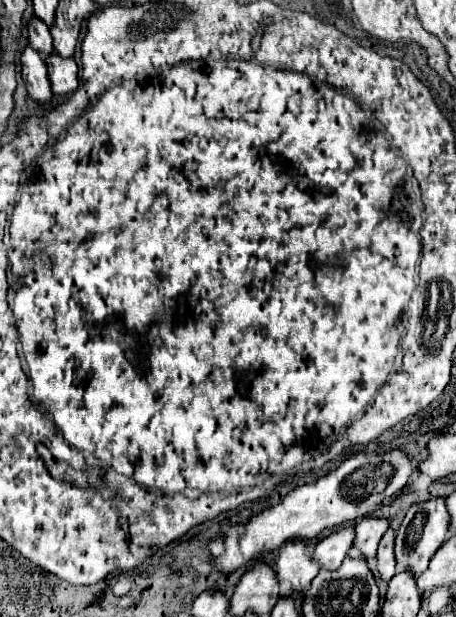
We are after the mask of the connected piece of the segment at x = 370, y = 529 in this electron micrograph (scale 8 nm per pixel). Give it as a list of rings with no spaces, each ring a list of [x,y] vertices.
[[[362,519],[356,527],[354,527],[354,543],[352,547],[360,549],[362,555],[368,559],[368,557],[374,557],[376,555],[376,549],[378,549],[378,543],[384,535],[384,531],[388,529],[388,521],[386,519]]]

